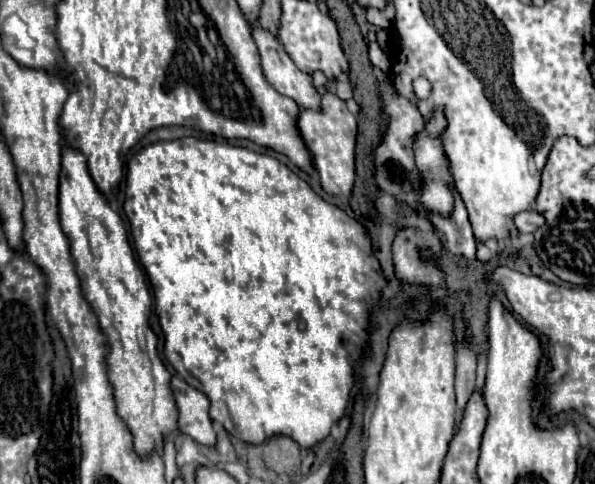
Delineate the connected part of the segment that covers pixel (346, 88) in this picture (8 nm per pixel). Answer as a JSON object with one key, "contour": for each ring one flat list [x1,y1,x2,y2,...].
{"contour":[[330,80,326,84,326,90,332,92,332,94,336,94,336,96,340,96,342,100,352,98,352,86,350,86,348,80]]}

